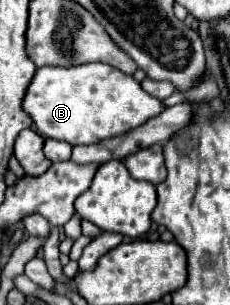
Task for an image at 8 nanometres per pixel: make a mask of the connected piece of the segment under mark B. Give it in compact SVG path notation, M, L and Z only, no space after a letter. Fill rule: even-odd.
M107 63L39 67L25 91L21 107L35 121L39 135L67 141L69 145L89 145L121 135L165 109L163 103L147 95L131 75Z

